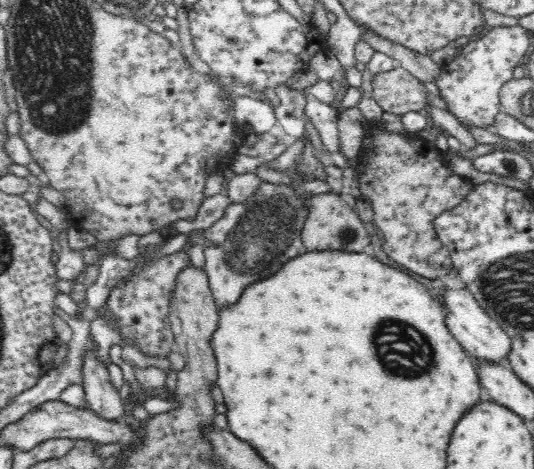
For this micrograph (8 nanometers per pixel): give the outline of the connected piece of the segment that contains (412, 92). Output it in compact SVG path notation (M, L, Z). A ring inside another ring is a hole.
M399 66L386 73L372 74L371 85L370 94L384 113L399 117L407 112L430 114L428 89L420 79Z

